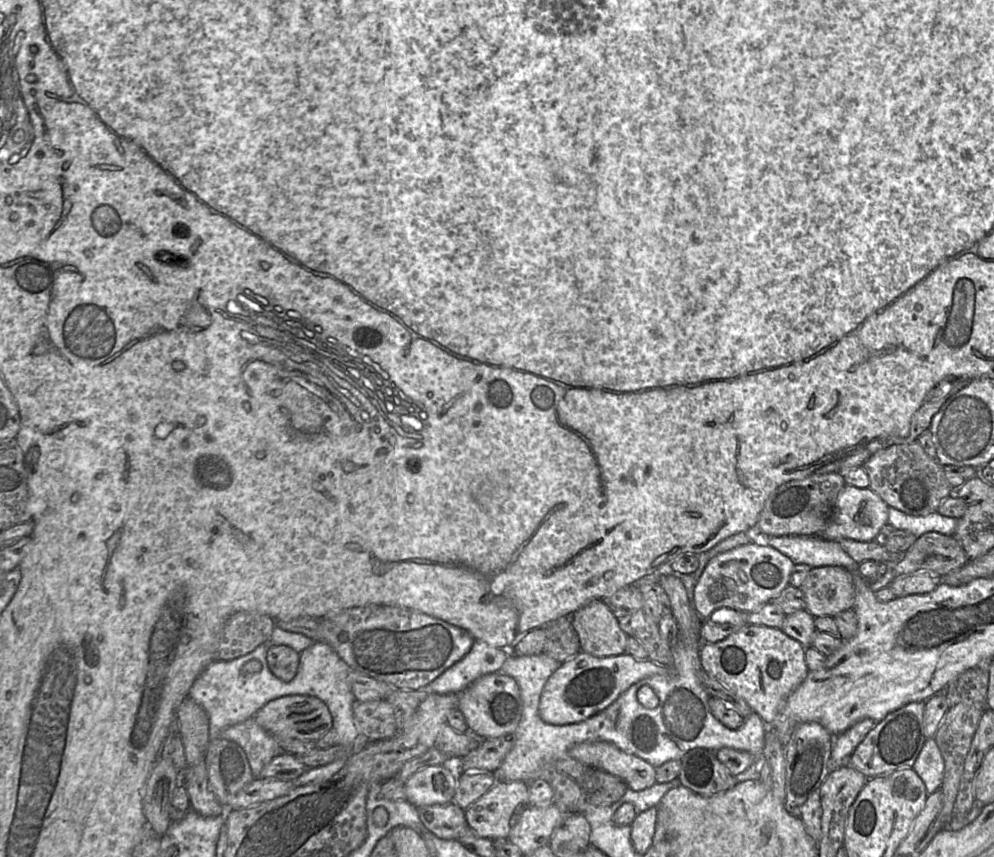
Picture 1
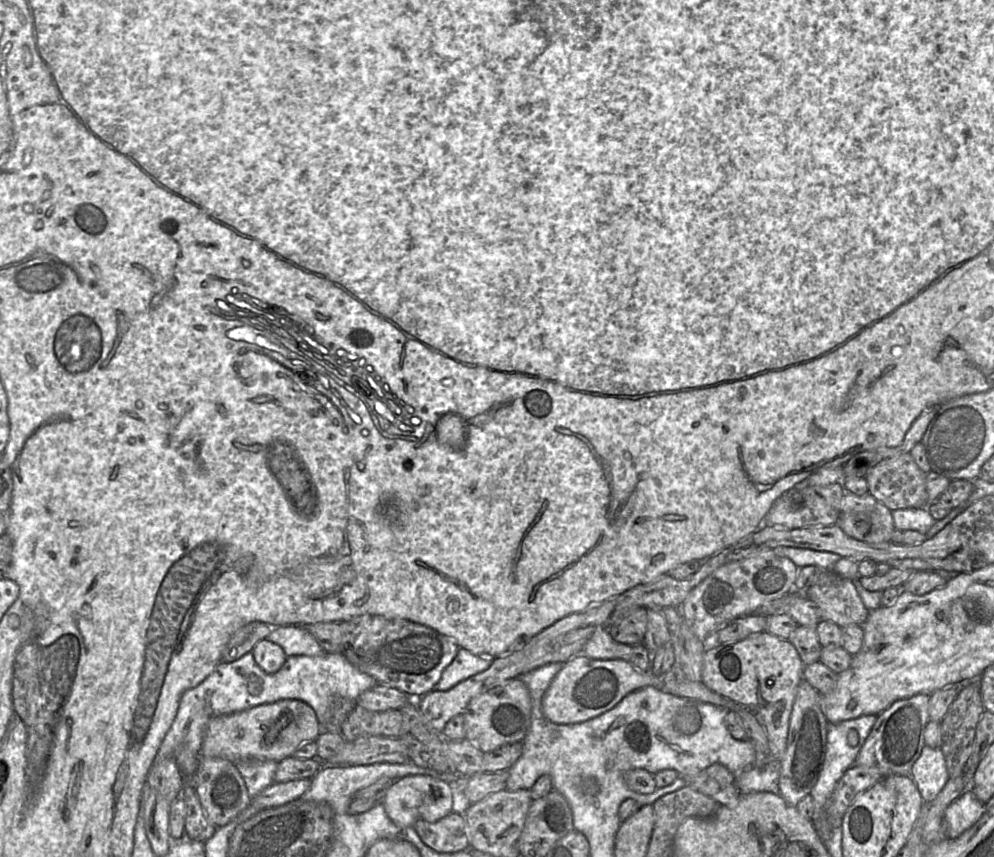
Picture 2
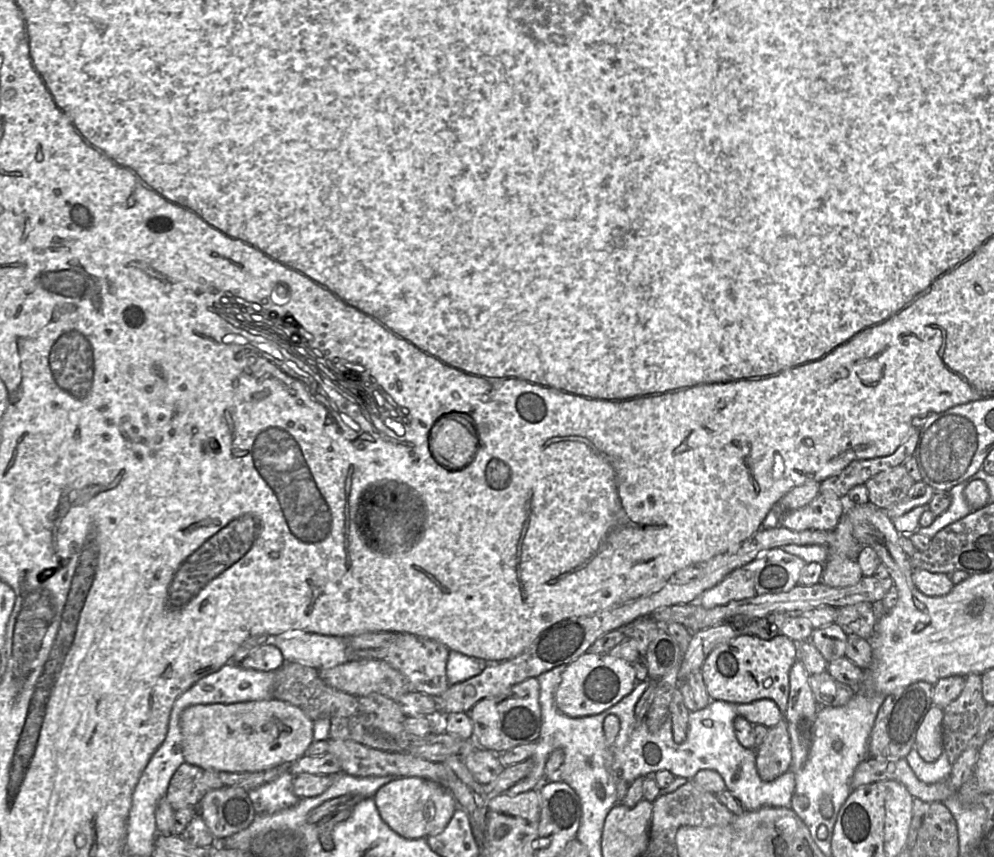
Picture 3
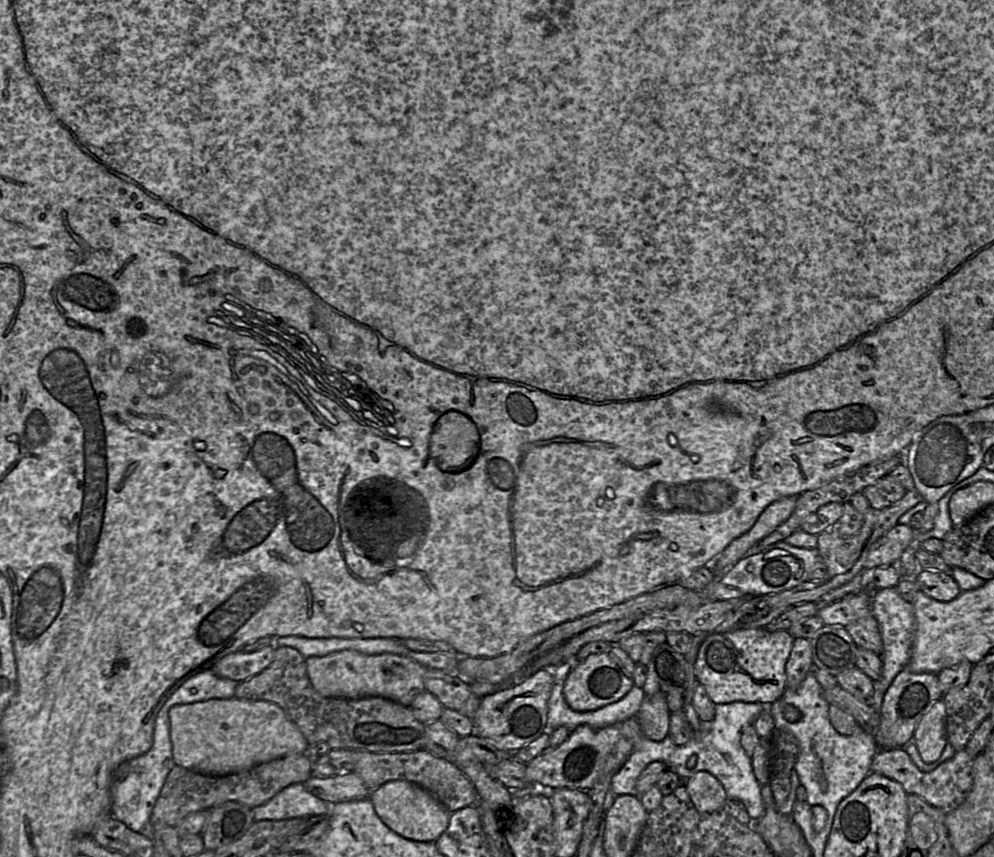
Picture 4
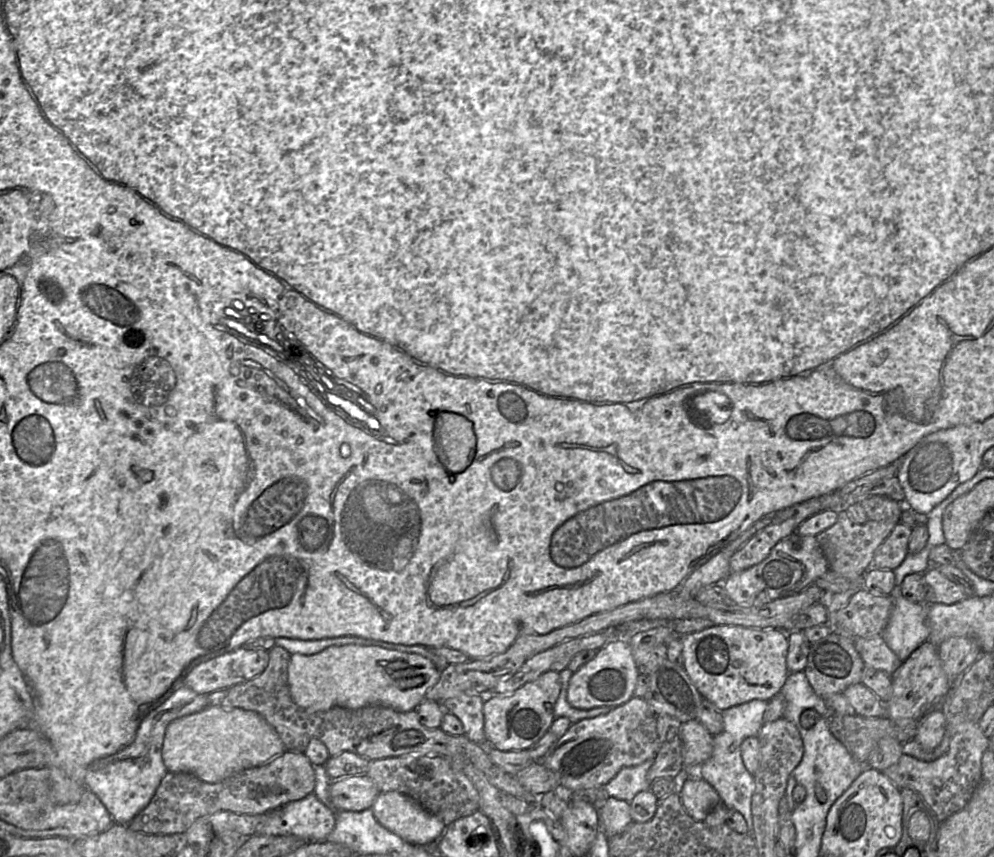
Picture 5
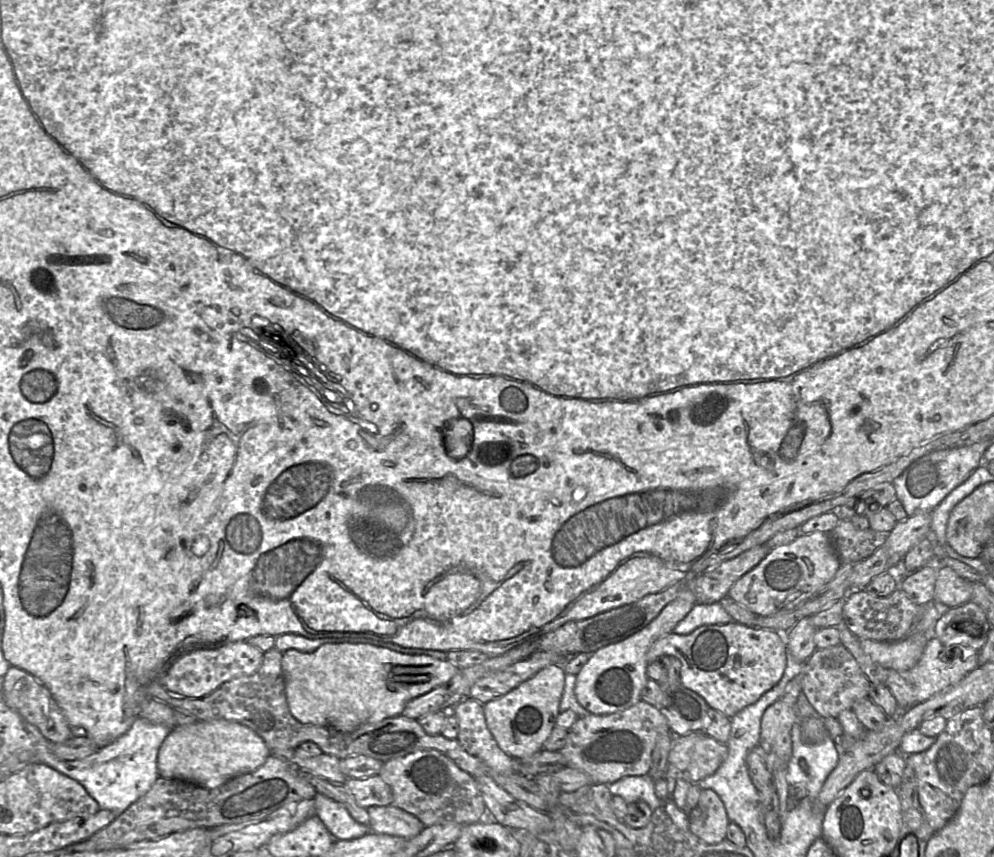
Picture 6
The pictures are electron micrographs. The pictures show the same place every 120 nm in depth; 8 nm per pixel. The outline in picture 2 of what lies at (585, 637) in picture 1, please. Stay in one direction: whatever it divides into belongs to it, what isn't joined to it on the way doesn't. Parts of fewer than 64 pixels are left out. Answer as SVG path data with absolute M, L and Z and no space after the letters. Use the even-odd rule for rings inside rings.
M600 627L589 638L582 652L585 656L596 660L621 659L629 661L632 647L614 641L607 627Z

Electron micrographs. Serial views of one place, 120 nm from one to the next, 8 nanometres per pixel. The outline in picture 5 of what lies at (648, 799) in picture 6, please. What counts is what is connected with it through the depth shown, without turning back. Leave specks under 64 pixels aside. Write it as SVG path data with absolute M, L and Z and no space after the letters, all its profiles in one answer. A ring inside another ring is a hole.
M650 758L639 765L621 769L604 785L607 794L630 803L636 794L651 788L647 774L653 762L654 758Z

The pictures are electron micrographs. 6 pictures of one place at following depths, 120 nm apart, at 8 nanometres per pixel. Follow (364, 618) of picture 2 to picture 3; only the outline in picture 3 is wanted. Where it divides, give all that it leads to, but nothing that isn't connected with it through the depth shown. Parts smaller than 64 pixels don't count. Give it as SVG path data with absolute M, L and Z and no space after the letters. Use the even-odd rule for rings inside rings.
M401 633L388 647L384 660L406 677L411 691L438 698L450 686L446 675L449 651L446 646L435 640L415 634Z

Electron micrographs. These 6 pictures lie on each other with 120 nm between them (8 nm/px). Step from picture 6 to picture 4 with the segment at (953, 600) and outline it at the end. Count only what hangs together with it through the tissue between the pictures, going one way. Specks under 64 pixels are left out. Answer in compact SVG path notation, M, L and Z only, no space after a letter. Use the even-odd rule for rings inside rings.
M923 569L916 575L920 590L938 601L950 601L958 597L961 589L951 574L939 570Z

